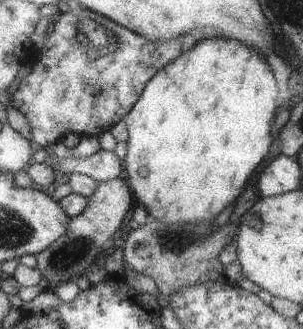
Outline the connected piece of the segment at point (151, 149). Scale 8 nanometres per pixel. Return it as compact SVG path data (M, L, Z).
M208 39L198 43L194 49L190 49L188 53L183 53L173 63L162 69L144 89L141 99L134 105L134 108L124 119L128 125L130 139L127 142L127 156L125 157L125 173L134 195L134 201L137 205L142 205L149 213L149 219L156 218L163 221L164 224L176 224L183 222L184 224L195 224L207 220L214 220L220 215L226 207L237 199L246 189L248 181L252 179L252 175L256 173L256 169L264 163L264 159L270 155L272 151L272 143L274 143L274 135L272 135L272 123L276 119L276 111L278 111L278 81L274 75L274 69L270 67L270 63L264 59L264 55L260 51L256 51L254 47L242 43L242 41L232 41L232 39Z

